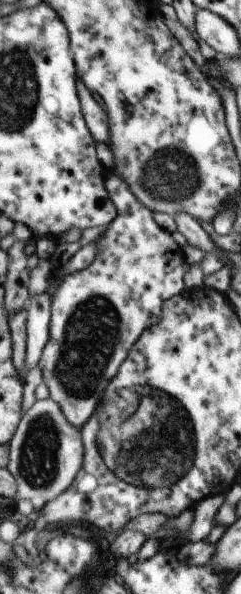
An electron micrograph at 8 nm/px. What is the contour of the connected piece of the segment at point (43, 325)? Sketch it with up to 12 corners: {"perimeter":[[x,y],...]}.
{"perimeter":[[29,299],[25,369],[35,367],[49,341],[51,300]]}

